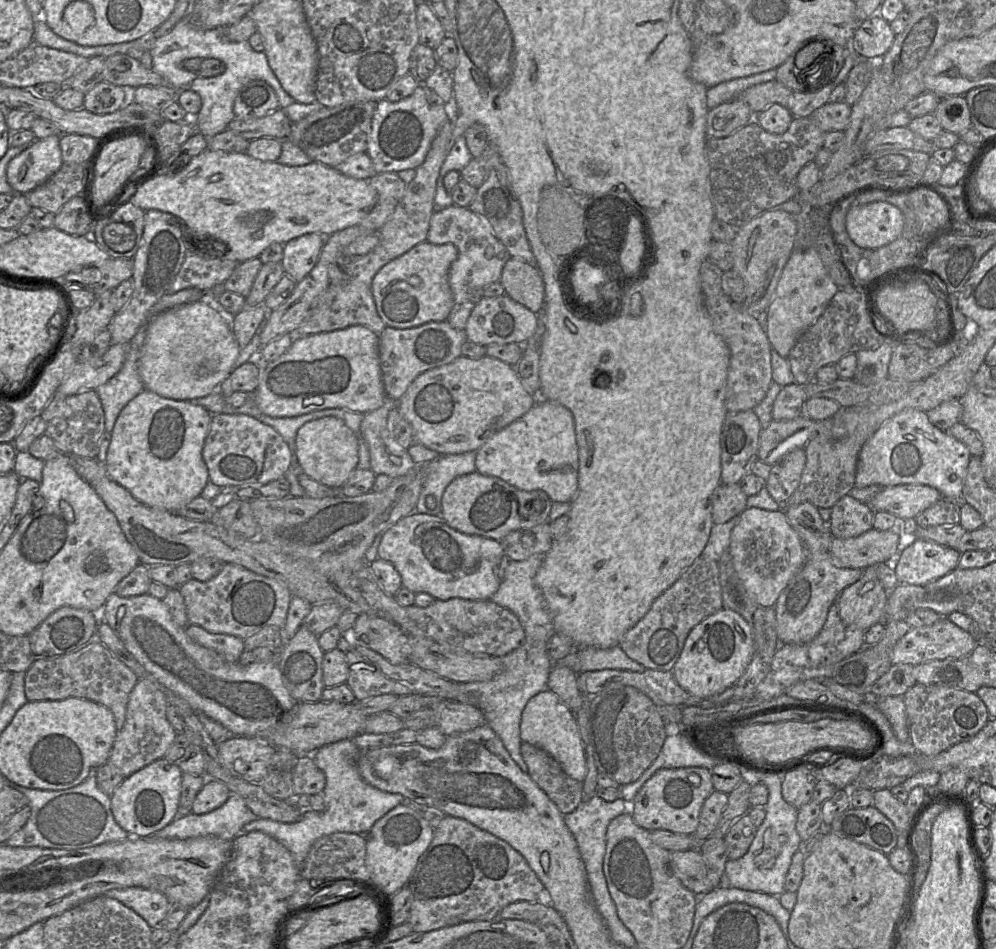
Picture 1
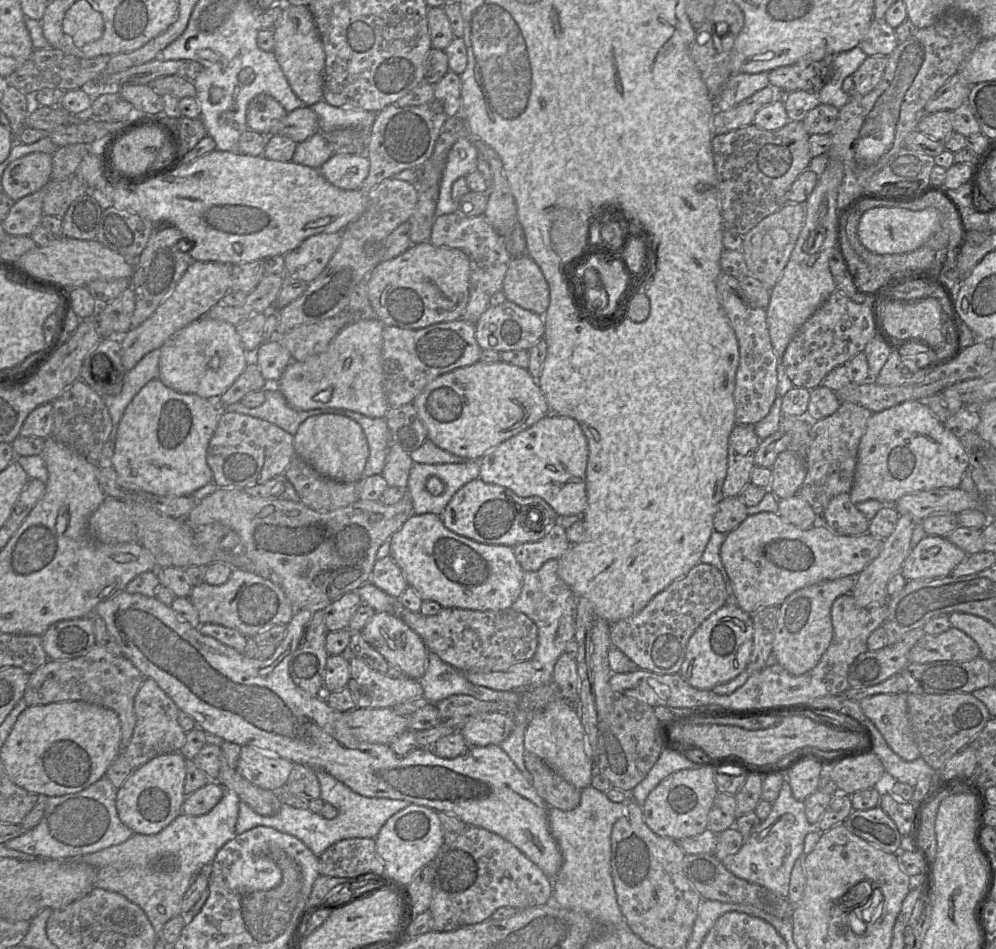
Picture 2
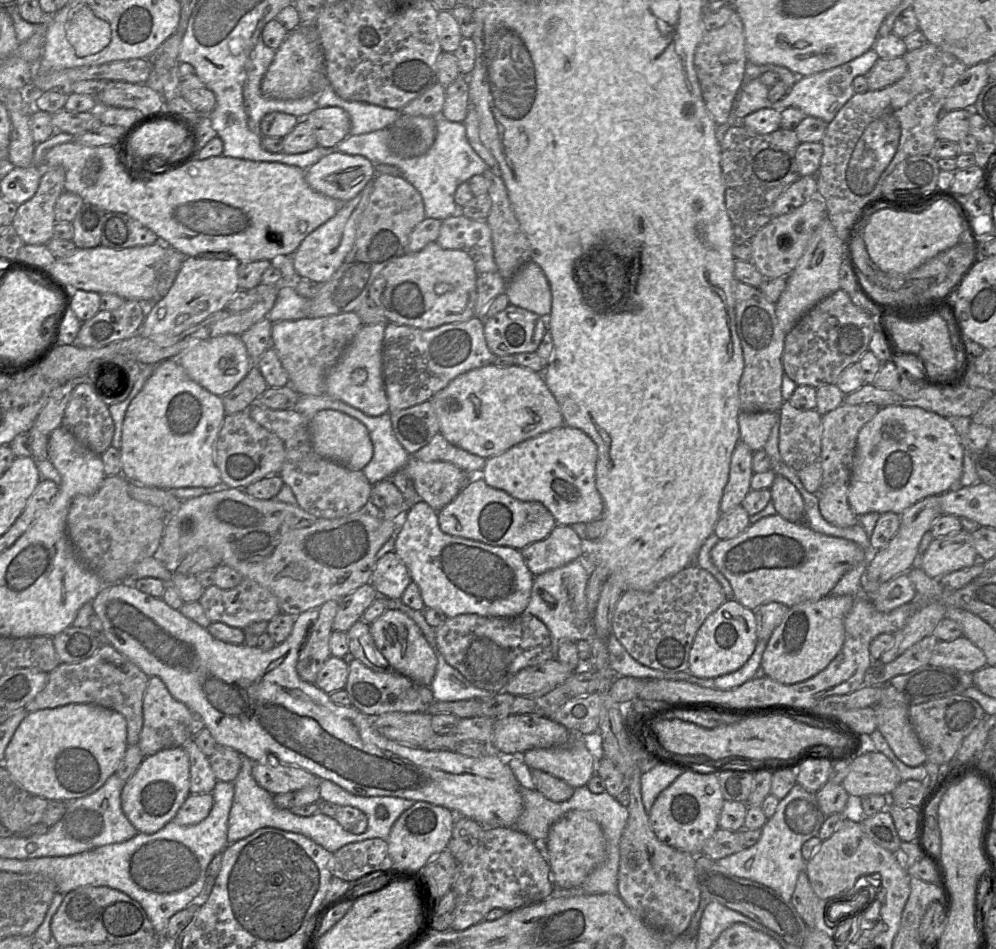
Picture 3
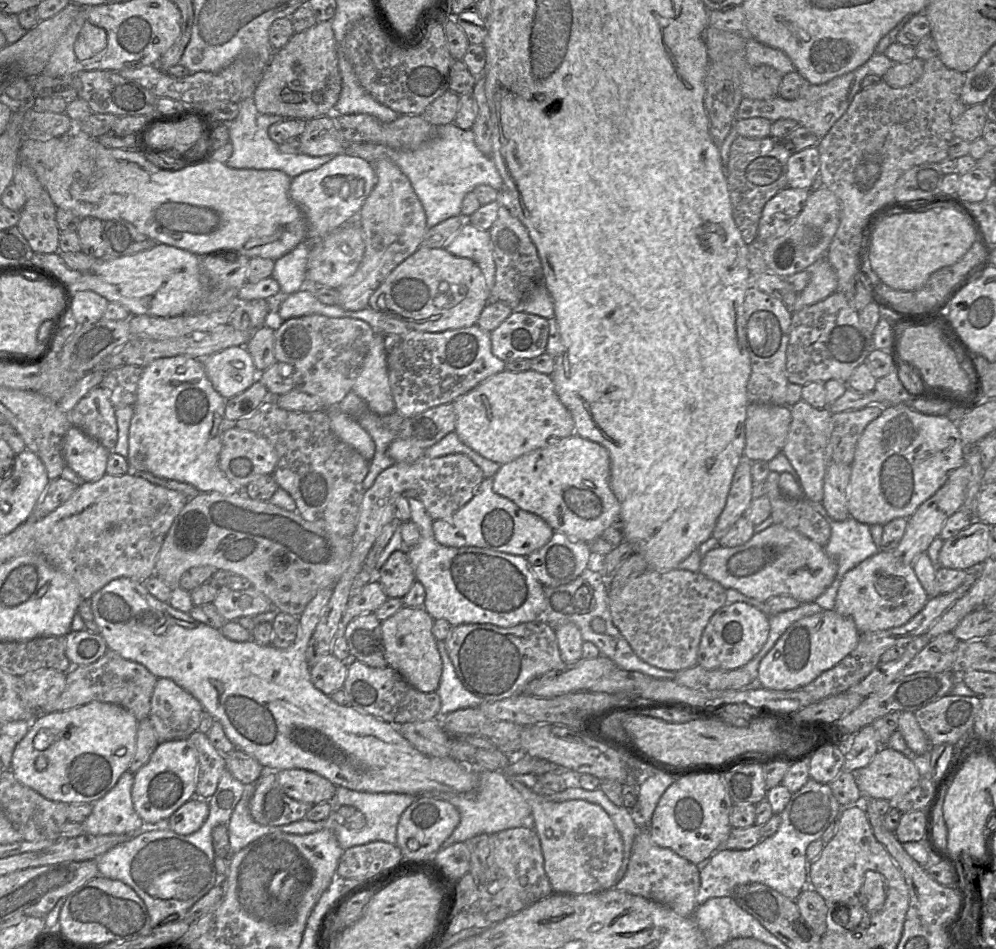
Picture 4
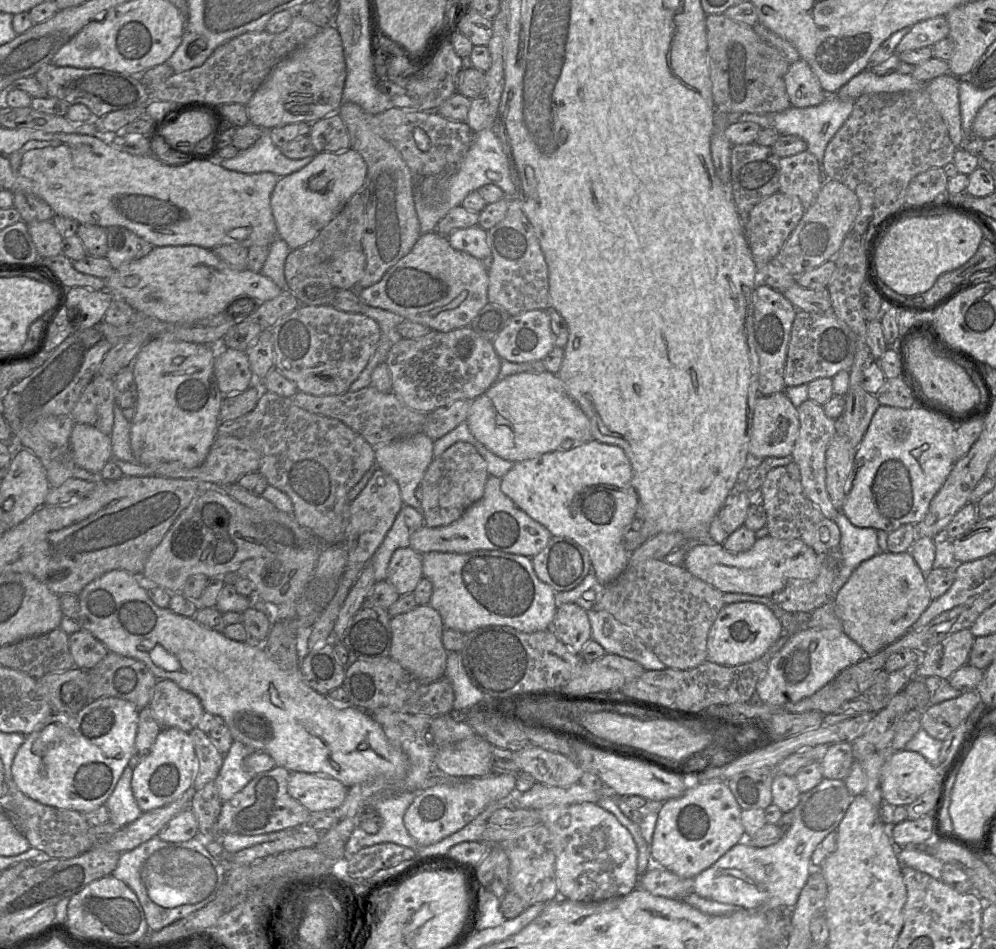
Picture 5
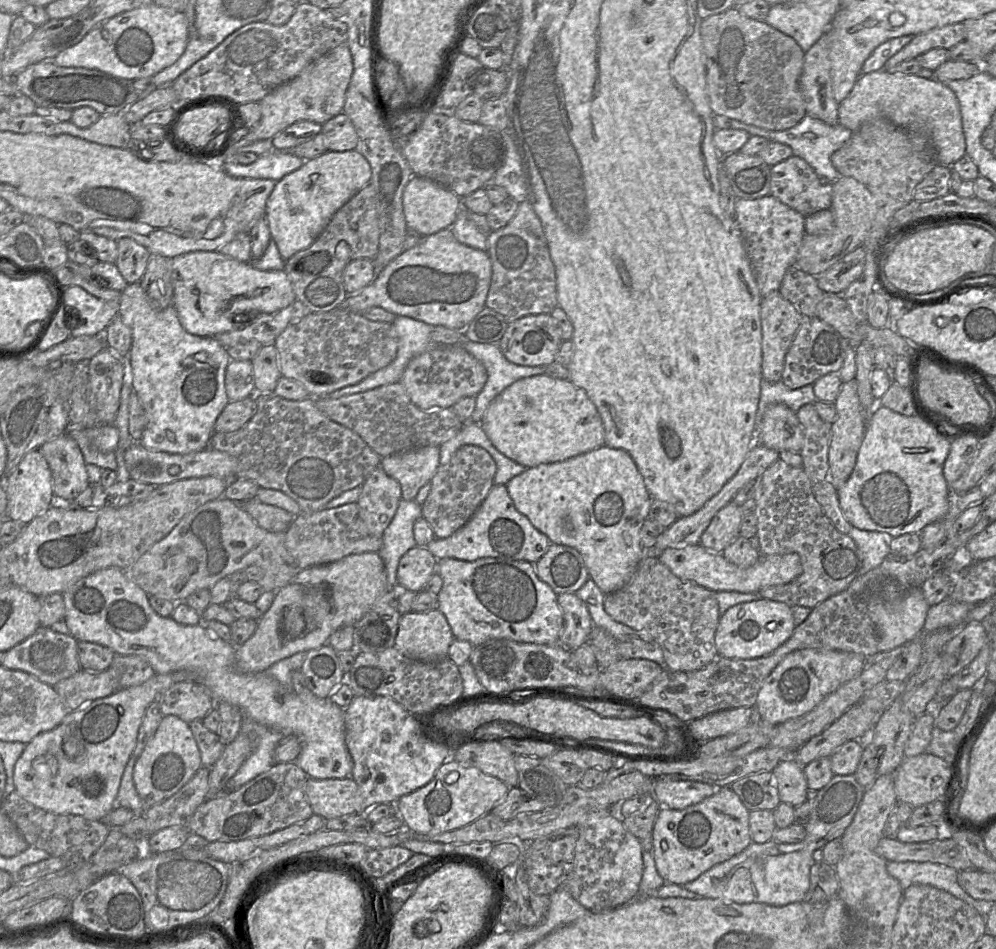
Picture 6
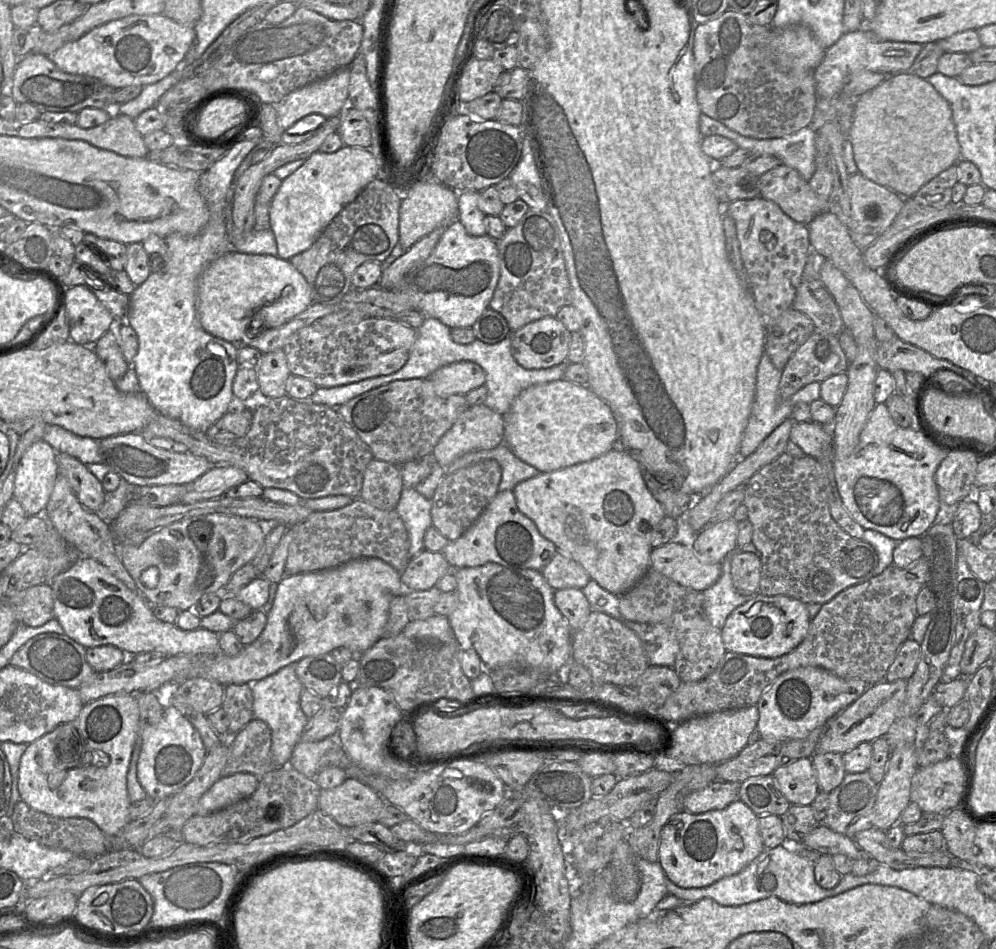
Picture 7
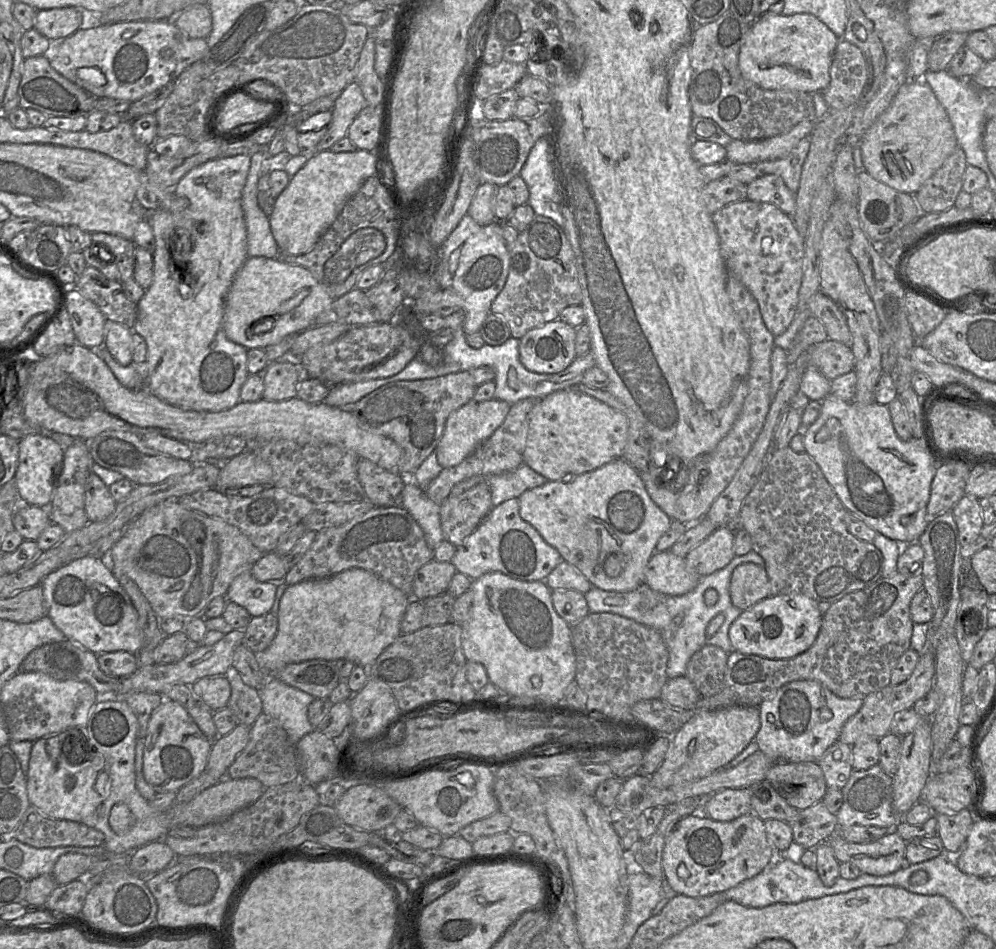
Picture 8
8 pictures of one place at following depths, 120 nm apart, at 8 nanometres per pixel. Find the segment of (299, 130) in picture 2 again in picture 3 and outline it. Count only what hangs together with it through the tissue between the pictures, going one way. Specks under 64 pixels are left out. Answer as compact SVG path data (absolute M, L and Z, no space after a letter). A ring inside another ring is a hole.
M340 107L318 108L306 120L311 123L318 146L334 148L350 135L349 115Z

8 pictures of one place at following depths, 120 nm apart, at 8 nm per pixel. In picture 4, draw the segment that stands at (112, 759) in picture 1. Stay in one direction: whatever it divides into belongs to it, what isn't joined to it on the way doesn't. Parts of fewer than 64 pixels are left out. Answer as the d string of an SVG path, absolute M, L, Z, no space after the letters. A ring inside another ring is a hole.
M171 679L156 680L148 718L158 743L187 739L197 731L203 711L201 703Z

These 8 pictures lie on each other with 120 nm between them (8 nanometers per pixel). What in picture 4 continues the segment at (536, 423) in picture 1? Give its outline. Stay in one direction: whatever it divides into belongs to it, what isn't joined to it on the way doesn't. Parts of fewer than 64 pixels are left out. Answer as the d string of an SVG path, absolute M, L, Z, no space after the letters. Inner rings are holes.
M573 434L566 438L555 439L550 441L542 448L538 448L527 454L502 464L497 473L492 477L493 490L495 493L506 497L513 501L521 509L532 512L540 516L553 529L553 531L560 532L566 535L573 541L583 541L590 543L596 538L601 538L603 532L616 520L620 520L620 504L610 487L610 456L608 450L601 444Z

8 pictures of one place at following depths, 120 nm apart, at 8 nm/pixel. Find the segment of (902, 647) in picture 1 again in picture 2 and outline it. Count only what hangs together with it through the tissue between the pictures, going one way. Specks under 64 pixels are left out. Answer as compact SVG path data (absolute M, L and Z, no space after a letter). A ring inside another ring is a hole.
M951 627L939 635L925 634L910 650L909 663L967 662L980 656L978 644L963 631Z

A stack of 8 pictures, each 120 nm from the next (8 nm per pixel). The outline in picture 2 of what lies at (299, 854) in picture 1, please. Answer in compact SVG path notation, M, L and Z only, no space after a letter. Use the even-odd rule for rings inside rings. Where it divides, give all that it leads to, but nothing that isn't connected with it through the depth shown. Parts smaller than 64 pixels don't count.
M323 769L313 770L320 784L320 798L333 805L338 811L335 818L326 819L320 813L314 813L309 809L293 808L285 803L281 803L280 811L276 815L262 816L256 813L248 804L240 801L235 827L236 835L256 826L271 827L298 838L315 856L319 857L329 846L342 839L375 839L385 822L410 804L405 800L362 796Z

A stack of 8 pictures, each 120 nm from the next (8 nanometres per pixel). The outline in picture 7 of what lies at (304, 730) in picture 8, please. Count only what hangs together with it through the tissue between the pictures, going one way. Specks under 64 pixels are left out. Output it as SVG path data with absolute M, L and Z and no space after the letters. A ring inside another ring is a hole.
M296 663L283 667L276 673L251 684L253 692L253 719L264 721L271 730L273 770L287 766L294 747L300 742L307 718L300 705L303 685L295 671Z

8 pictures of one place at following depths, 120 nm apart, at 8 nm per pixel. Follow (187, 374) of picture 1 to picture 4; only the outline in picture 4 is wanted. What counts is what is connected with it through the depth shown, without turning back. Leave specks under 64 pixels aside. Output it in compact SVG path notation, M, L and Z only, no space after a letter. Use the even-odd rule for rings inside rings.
M245 346L227 347L202 359L202 363L213 388L224 399L243 392L258 377Z

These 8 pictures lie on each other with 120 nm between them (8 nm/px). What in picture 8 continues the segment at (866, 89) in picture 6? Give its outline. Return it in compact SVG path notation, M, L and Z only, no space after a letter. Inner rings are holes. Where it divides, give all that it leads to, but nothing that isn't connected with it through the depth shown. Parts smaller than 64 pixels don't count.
M907 81L888 109L859 141L863 166L875 180L915 195L958 147L949 116L933 90L923 81Z

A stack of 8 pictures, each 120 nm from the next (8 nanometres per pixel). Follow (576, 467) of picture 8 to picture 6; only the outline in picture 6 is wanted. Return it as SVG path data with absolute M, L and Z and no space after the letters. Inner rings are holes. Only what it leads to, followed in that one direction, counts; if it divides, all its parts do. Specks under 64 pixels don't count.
M536 375L505 388L488 406L480 425L493 445L525 468L555 463L605 445L601 416L586 392L569 379Z

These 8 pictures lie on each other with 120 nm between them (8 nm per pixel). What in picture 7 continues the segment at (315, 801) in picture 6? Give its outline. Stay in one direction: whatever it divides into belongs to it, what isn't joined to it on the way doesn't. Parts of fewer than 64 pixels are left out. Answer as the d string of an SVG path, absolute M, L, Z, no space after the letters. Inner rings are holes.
M346 779L332 789L322 789L318 809L343 827L377 822L387 803L382 796L356 779Z

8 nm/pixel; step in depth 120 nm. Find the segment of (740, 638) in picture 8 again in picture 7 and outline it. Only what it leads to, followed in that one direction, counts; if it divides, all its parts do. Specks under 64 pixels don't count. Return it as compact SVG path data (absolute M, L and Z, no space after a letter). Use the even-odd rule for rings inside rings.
M757 594L727 618L721 636L728 652L762 658L777 658L795 649L806 637L811 618L807 605L788 596Z

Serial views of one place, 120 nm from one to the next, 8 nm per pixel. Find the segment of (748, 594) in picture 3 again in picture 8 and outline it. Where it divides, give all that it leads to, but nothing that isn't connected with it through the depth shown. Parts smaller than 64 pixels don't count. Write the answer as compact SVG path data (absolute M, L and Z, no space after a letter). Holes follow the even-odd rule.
M670 550L656 551L650 558L644 574L644 584L651 590L668 596L680 596L693 590L700 576L691 572L685 562L685 558L676 556Z

